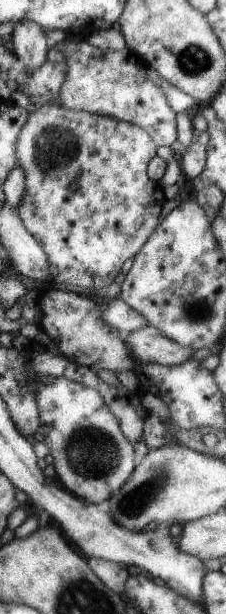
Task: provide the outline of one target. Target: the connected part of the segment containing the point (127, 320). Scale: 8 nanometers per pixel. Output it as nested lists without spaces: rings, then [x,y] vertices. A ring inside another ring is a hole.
[[[121,297],[106,301],[106,303],[106,311],[102,317],[108,326],[124,334],[131,334],[132,331],[150,326],[148,318]]]

